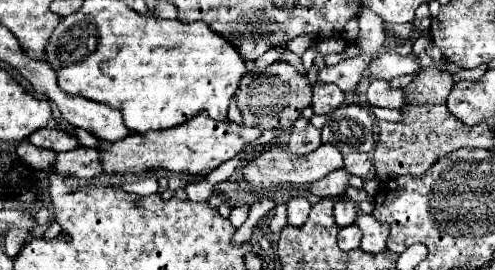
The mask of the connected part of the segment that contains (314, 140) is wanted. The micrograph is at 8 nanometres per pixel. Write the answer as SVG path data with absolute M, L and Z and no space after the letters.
M301 116L291 128L291 138L287 146L293 154L309 154L321 146L321 134L309 120Z

